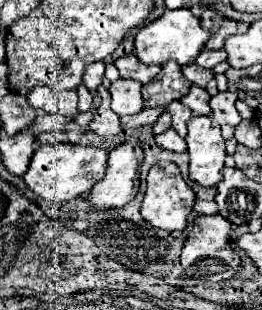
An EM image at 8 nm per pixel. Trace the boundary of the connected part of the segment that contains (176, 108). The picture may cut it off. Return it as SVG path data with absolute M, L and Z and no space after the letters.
M180 100L170 102L170 104L166 106L166 110L172 114L172 128L174 128L182 138L186 138L186 134L188 134L186 124L188 124L188 120L192 118L192 110L190 110L188 106L184 106Z

